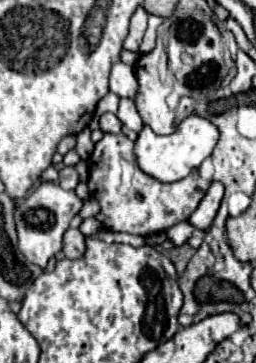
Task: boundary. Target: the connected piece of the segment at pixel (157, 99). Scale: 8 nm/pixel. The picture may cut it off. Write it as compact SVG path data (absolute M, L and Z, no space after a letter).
M172 16L165 18L158 27L154 51L140 55L134 65L134 73L138 79L138 93L134 97L136 109L138 109L144 125L148 125L158 135L170 135L176 131L176 121L174 121L176 113L172 109L178 105L178 101L182 97L190 97L190 95L186 95L186 85L178 83L166 67L166 31L170 31L170 27L174 27L174 17Z

